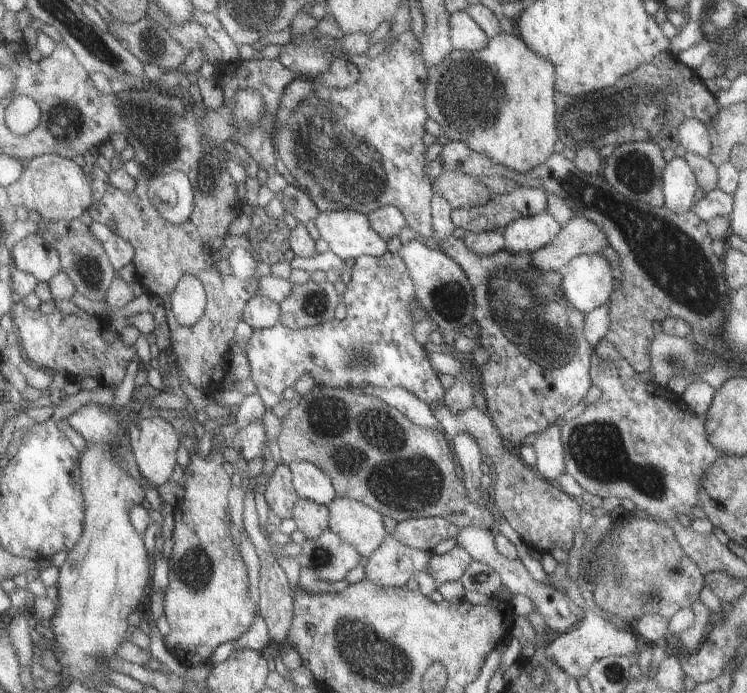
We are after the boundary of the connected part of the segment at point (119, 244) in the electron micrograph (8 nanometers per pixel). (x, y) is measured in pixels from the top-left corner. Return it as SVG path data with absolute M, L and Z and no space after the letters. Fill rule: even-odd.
M94 221L91 225L94 236L104 244L112 264L119 271L135 263L136 248L124 236L114 232L110 226Z

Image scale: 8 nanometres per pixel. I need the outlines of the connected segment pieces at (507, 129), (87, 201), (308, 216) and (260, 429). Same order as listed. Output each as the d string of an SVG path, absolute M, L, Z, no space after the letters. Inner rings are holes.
M504 31L498 32L496 36L490 37L488 45L484 49L478 50L478 52L466 52L455 49L442 64L438 64L438 66L434 66L432 70L429 70L429 76L430 84L426 107L429 110L430 117L440 124L442 131L446 132L449 141L461 141L469 148L476 150L476 152L480 152L484 156L490 156L498 164L506 164L508 168L512 168L512 170L516 170L516 172L521 174L536 168L538 164L542 164L548 156L554 153L554 145L559 139L556 131L556 104L554 101L557 92L555 88L554 64L548 58L542 58L542 56L532 52L517 34Z
M57 153L32 159L27 172L9 187L9 195L24 214L50 220L79 219L94 204L92 184L85 169L76 160Z
M288 185L283 188L281 201L285 211L291 213L298 222L307 223L316 221L321 214L321 208L316 204L309 192L299 185Z
M253 420L248 426L240 429L234 436L232 447L247 461L264 458L264 447L268 446L269 433L266 432L265 420Z

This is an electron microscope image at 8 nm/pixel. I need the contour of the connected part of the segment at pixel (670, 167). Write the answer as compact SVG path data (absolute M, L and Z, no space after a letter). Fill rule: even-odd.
M674 157L662 172L664 206L670 212L682 215L693 208L693 198L698 184L692 168L684 158Z

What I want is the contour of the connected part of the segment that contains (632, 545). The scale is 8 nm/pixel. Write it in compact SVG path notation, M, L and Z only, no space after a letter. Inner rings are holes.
M636 509L628 512L623 519L617 519L612 525L614 527L612 533L606 538L600 538L586 558L579 583L583 587L589 587L596 604L601 609L616 614L625 622L632 620L634 626L637 619L645 614L659 614L669 619L678 611L691 607L699 600L700 591L705 586L705 575L694 564L694 560L684 554L670 522L652 518L650 514Z

